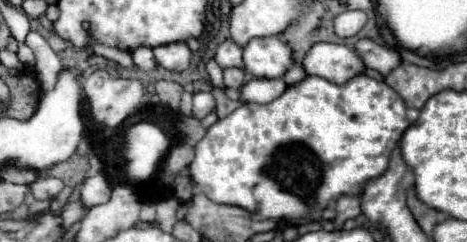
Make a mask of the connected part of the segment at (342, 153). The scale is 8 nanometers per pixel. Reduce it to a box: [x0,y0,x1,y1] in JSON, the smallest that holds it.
[189,74,409,220]

